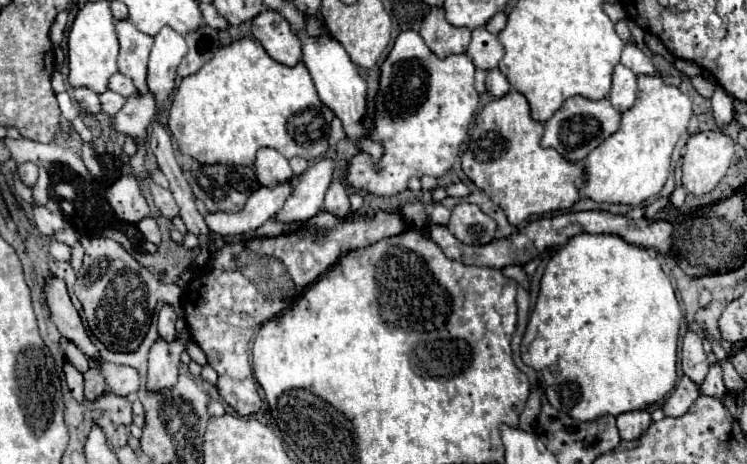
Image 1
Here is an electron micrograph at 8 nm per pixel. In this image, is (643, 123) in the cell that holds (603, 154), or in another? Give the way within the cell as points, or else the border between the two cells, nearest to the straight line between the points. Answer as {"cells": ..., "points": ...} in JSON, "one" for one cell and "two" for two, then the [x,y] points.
{"cells":"one","points":[[623,149]]}

